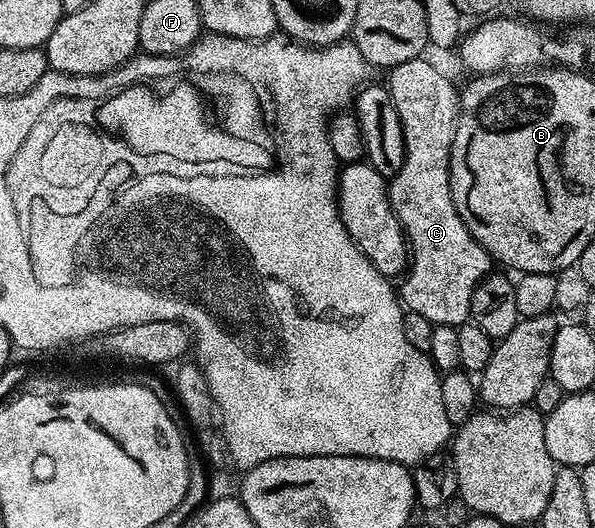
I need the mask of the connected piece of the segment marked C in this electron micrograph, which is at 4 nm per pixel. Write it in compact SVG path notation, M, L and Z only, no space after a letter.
M427 57L410 59L392 67L388 75L391 76L385 80L385 86L393 97L393 105L397 105L405 137L405 161L398 173L389 180L391 208L401 221L409 248L409 262L401 279L403 284L398 284L397 294L407 311L421 313L421 317L425 317L436 327L457 329L471 318L473 289L477 289L481 280L493 271L491 254L476 241L469 229L465 229L465 221L461 221L453 205L451 150L455 136L455 118L459 116L461 91L458 86L455 88L450 77L445 72L438 71Z

